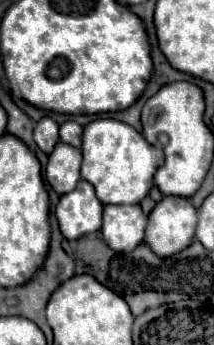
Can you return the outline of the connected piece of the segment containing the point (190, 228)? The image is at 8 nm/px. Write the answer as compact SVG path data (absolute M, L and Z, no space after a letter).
M163 197L149 213L145 243L157 255L175 255L193 241L197 227L197 209L185 197Z

